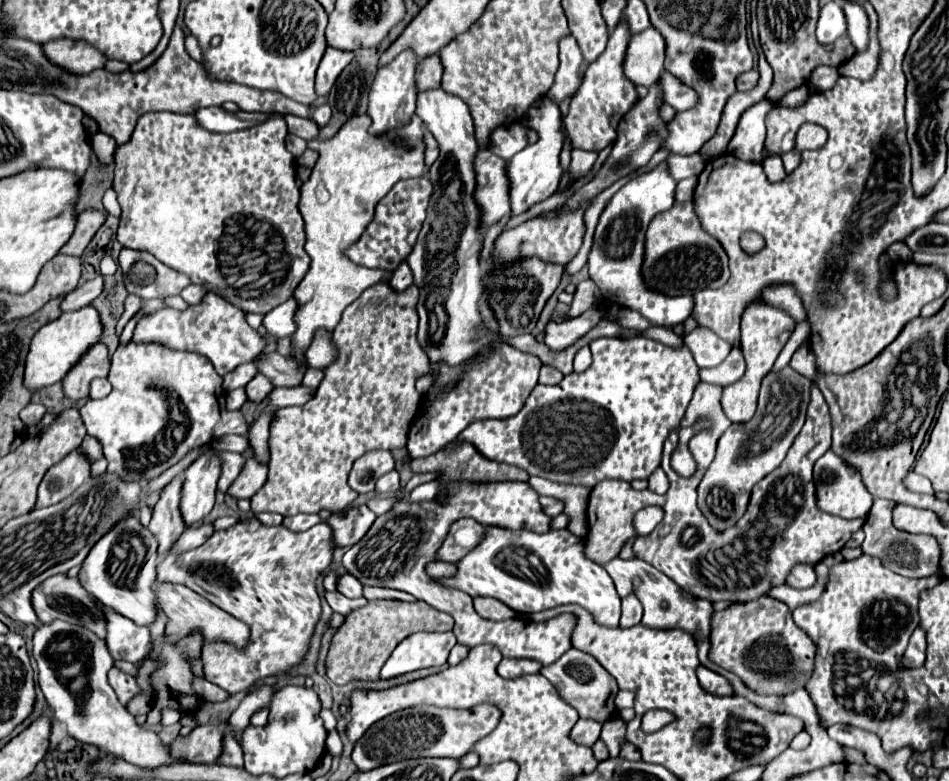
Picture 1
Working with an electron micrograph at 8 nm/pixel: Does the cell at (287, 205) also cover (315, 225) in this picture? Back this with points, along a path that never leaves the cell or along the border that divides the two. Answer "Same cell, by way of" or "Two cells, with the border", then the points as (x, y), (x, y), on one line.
Two cells, with the border (294, 296), (296, 287), (304, 279), (311, 265), (311, 257), (305, 250), (305, 223), (298, 209), (299, 188)

